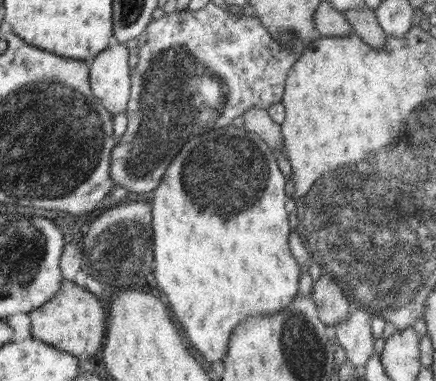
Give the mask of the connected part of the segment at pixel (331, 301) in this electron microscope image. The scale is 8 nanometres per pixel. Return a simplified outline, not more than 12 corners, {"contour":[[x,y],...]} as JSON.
{"contour":[[324,275],[313,282],[311,299],[329,328],[353,308],[343,289]]}

